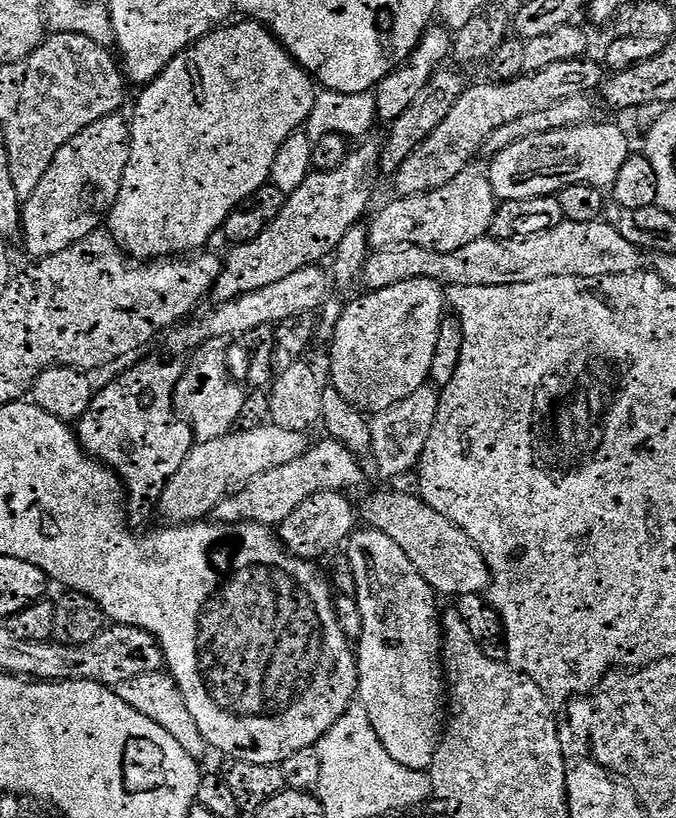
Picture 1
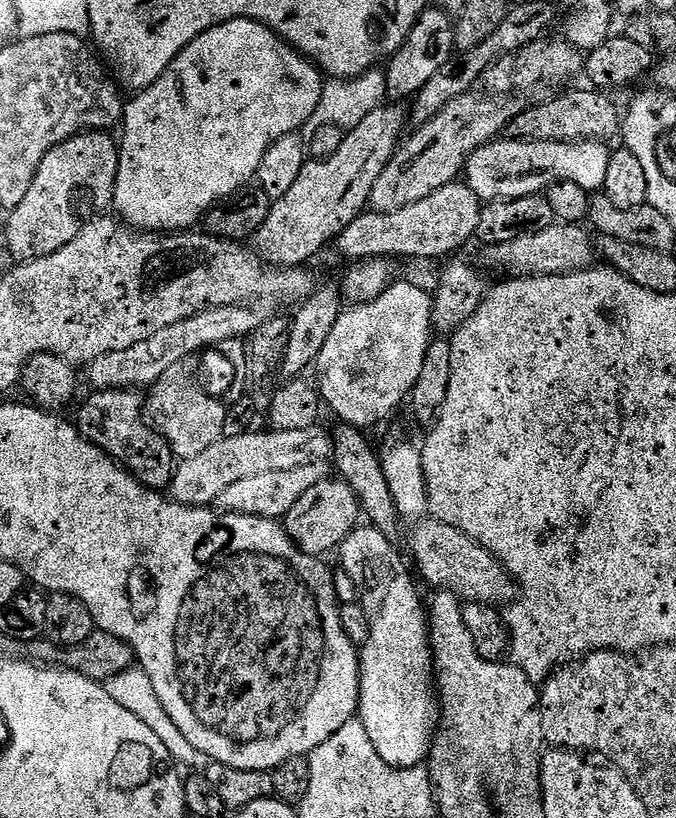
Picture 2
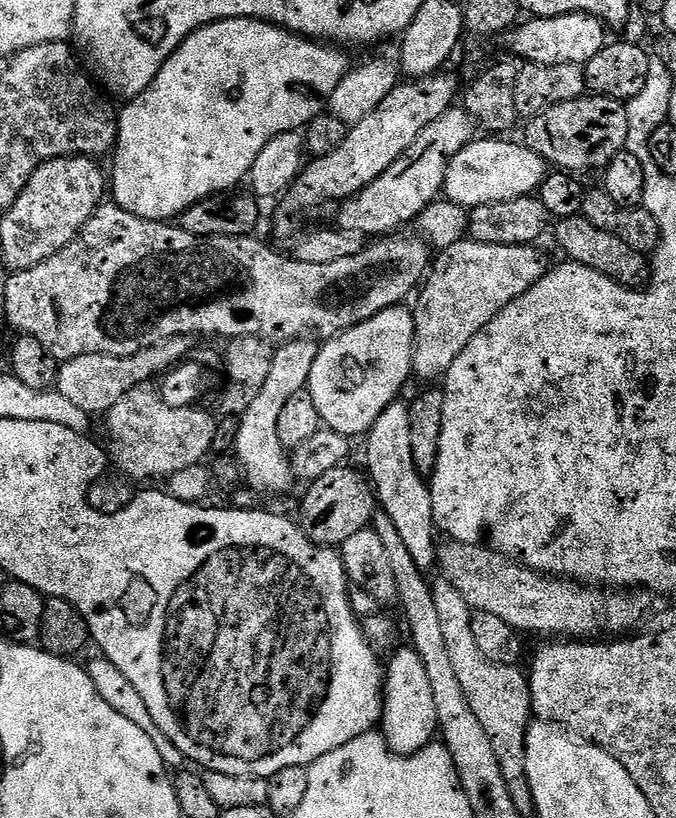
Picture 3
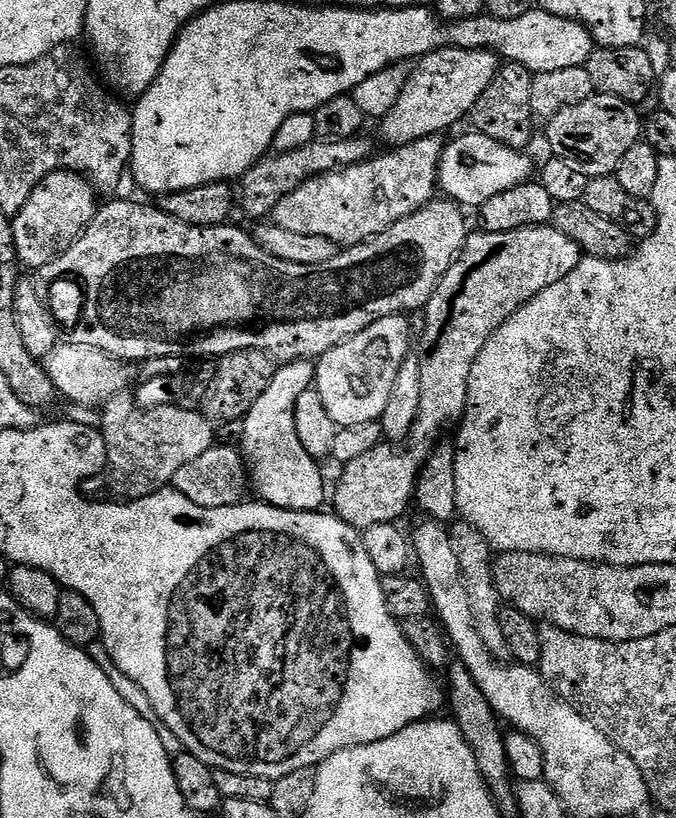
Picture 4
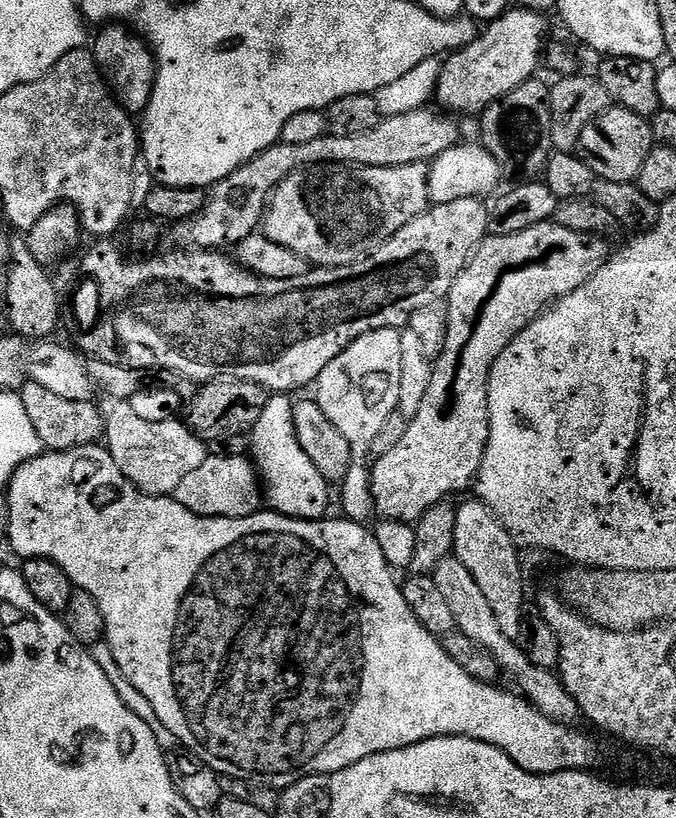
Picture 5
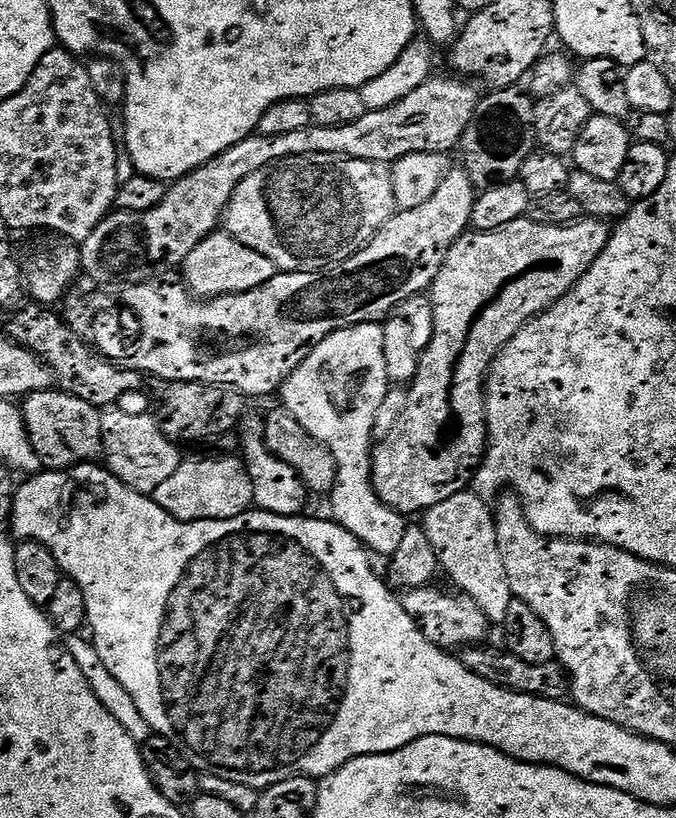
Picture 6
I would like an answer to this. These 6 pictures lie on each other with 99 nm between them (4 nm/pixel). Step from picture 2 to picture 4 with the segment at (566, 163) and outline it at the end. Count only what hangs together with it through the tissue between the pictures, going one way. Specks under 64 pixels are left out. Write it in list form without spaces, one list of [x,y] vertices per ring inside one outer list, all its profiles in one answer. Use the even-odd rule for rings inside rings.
[[[469,131],[469,136],[460,136],[457,140],[448,140],[444,153],[440,156],[440,175],[438,188],[447,199],[456,201],[461,206],[476,204],[482,206],[490,198],[510,190],[515,184],[523,184],[529,179],[532,164],[523,151],[516,151],[494,138],[488,138],[480,132]]]

